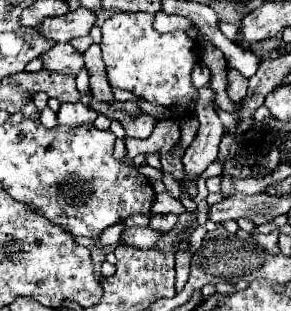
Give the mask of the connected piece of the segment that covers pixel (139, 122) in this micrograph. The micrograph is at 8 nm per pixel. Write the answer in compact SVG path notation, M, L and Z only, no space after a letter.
M90 93L90 107L94 111L98 111L100 115L108 117L108 119L116 119L124 127L126 137L134 137L134 139L148 139L150 133L154 131L156 123L158 123L158 119L154 119L148 113L144 113L132 101L126 101L126 103L110 101L110 103L106 103L102 99L96 99Z

